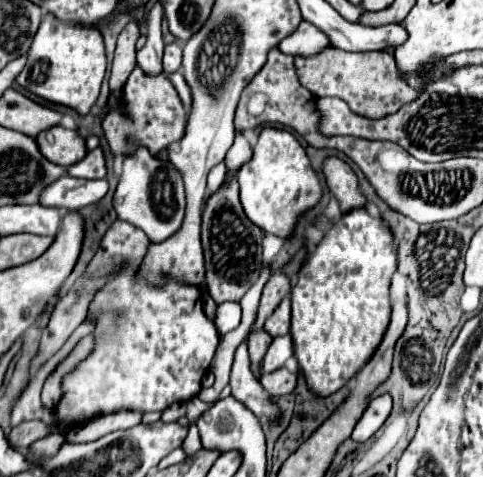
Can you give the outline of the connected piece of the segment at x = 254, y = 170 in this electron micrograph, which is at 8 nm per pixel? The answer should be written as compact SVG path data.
M263 127L259 141L253 147L251 161L239 169L237 177L241 187L241 205L249 221L253 221L265 233L273 233L281 239L291 235L297 215L317 205L321 197L321 183L311 169L305 149L295 139L295 135L285 129Z

